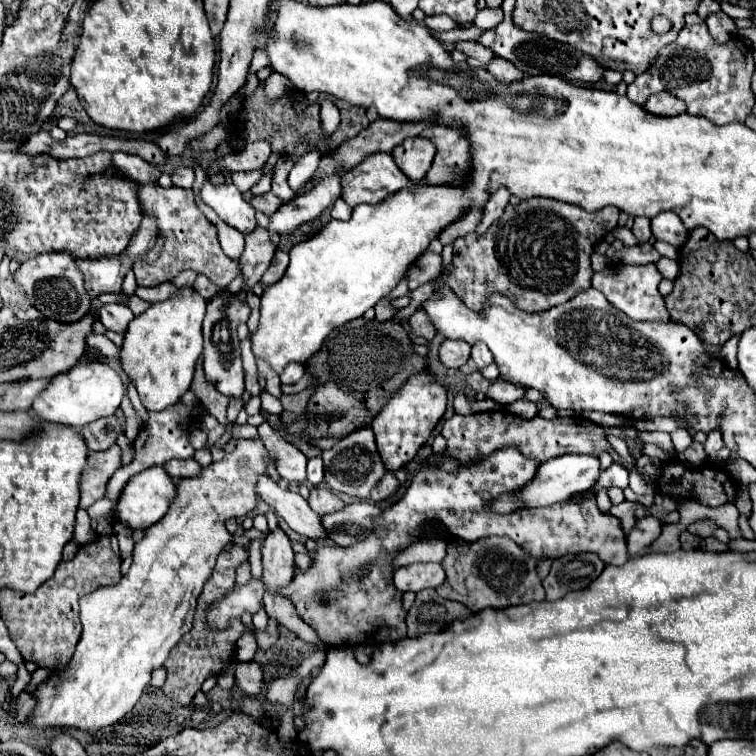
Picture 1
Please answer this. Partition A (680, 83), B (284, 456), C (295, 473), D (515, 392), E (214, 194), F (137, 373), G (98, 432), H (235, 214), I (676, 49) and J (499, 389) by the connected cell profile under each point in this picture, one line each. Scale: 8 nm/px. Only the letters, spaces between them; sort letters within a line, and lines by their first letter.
A I
B C
D J
E H
F
G

